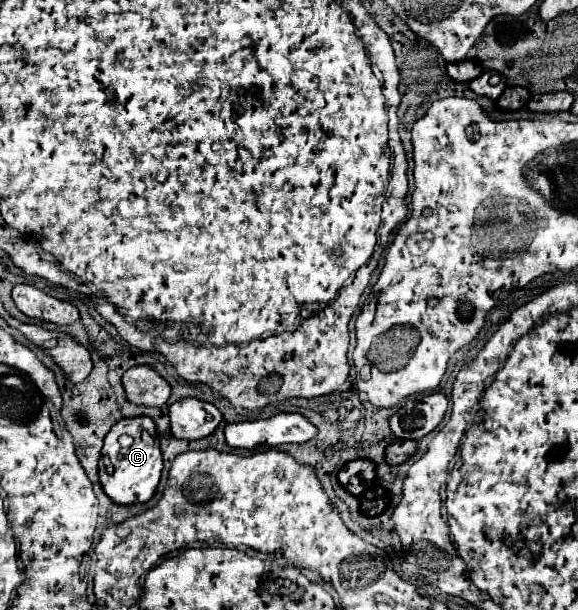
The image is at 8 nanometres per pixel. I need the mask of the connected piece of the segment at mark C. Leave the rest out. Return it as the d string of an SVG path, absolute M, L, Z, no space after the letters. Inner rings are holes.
M148 416L124 418L118 424L114 424L114 428L106 434L102 456L108 456L114 464L112 476L108 476L104 468L100 468L100 484L112 502L130 506L144 504L154 496L162 472L162 454L156 436L156 426Z

